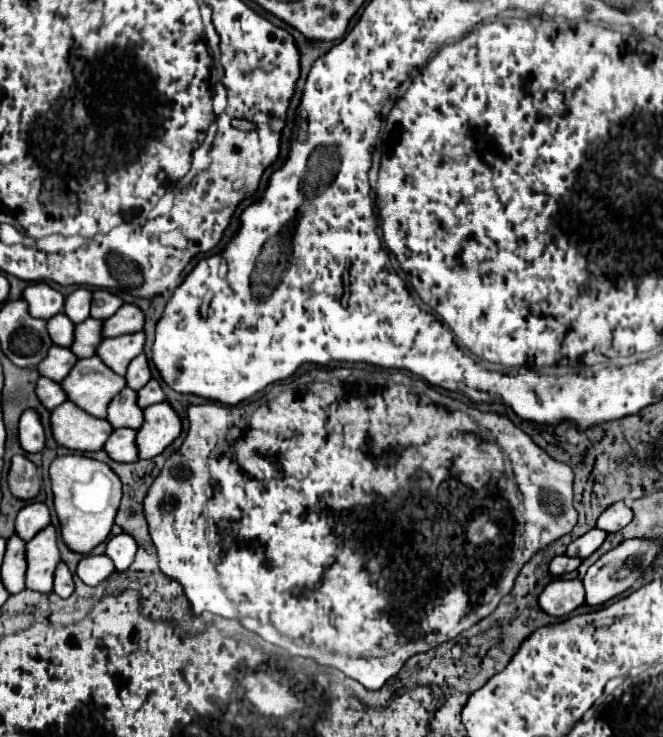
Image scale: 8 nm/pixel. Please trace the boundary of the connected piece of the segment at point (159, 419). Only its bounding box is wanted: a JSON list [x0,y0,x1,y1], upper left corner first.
[136,401,182,459]

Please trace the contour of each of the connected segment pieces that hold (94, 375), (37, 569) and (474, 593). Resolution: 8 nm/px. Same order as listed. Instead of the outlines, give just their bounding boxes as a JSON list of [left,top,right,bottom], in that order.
[[62,355,126,419],[26,525,62,593],[144,369,578,691]]

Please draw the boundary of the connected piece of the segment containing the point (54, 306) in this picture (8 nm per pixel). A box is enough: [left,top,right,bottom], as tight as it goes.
[22,283,64,319]

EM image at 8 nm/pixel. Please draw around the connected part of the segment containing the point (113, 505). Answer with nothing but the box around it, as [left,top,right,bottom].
[50,453,122,553]

